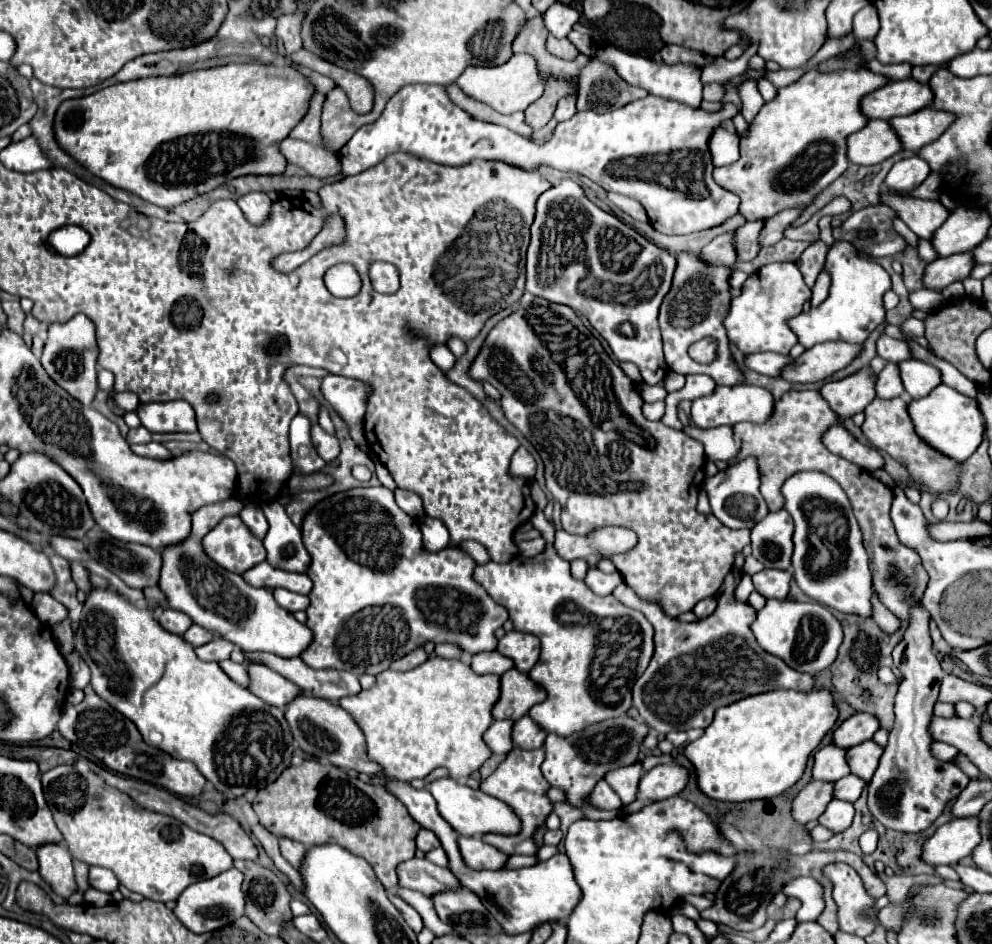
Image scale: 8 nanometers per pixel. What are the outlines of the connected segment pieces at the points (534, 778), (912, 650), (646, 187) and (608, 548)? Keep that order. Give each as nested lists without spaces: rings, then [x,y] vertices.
[[[514,746],[506,760],[496,768],[494,774],[490,774],[480,790],[484,790],[484,794],[488,796],[494,796],[498,800],[502,800],[504,804],[508,804],[514,814],[520,818],[522,822],[522,830],[516,834],[516,836],[502,836],[502,834],[484,834],[482,840],[496,846],[498,850],[504,852],[505,854],[510,854],[510,856],[515,854],[521,855],[535,855],[538,852],[538,844],[534,842],[532,835],[536,832],[536,828],[540,826],[546,826],[546,818],[548,814],[552,812],[552,802],[550,798],[546,796],[550,784],[546,782],[546,778],[542,776],[540,772],[540,766],[544,762],[544,748],[536,748],[536,750],[522,750],[518,746]]]
[[[916,604],[912,608],[904,640],[894,648],[894,664],[904,676],[896,694],[896,722],[880,758],[880,766],[868,784],[868,808],[872,810],[872,816],[886,828],[898,832],[922,832],[932,826],[944,812],[946,804],[958,798],[970,782],[958,766],[940,762],[930,752],[930,746],[934,744],[930,722],[934,718],[934,704],[938,700],[938,686],[944,678],[944,670],[932,652],[928,622],[928,610],[924,610],[922,604]]]
[[[410,84],[400,88],[386,104],[382,116],[358,128],[352,136],[352,142],[348,142],[340,150],[340,162],[346,176],[360,174],[378,162],[382,162],[392,152],[412,152],[416,156],[424,156],[428,160],[434,160],[438,164],[448,166],[462,166],[474,158],[486,158],[486,160],[504,160],[508,164],[520,166],[520,168],[538,168],[540,164],[574,172],[580,176],[588,176],[596,184],[600,184],[608,192],[618,192],[624,196],[630,196],[638,200],[650,218],[650,224],[664,232],[664,234],[692,234],[698,230],[714,228],[722,222],[726,222],[730,216],[738,212],[740,198],[722,186],[718,186],[712,178],[714,164],[710,160],[708,140],[714,134],[714,130],[724,122],[732,120],[738,114],[734,104],[724,104],[718,112],[704,112],[700,108],[688,108],[682,102],[666,100],[660,96],[646,96],[642,100],[634,100],[628,106],[598,114],[594,110],[582,110],[576,112],[570,120],[560,122],[554,130],[554,136],[546,144],[534,144],[532,140],[504,128],[498,124],[480,122],[472,116],[468,116],[462,108],[450,102],[444,86],[428,86],[428,84]]]
[[[600,528],[590,536],[576,536],[564,530],[556,530],[554,538],[554,548],[560,558],[568,562],[574,558],[584,558],[588,560],[590,568],[594,568],[598,560],[610,554],[630,550],[634,544],[636,534],[632,534],[628,528]]]

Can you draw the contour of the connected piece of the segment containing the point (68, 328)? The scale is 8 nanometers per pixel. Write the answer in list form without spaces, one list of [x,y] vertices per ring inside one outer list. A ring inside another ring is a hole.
[[[76,314],[72,320],[60,324],[52,324],[48,330],[46,346],[42,352],[42,366],[58,382],[68,394],[80,400],[84,406],[90,406],[96,390],[98,390],[98,374],[96,374],[96,360],[98,360],[98,346],[96,346],[96,326],[86,314]]]

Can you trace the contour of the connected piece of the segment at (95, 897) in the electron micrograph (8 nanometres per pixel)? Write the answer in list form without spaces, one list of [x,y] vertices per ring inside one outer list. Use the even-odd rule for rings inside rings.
[[[90,886],[82,896],[84,896],[84,902],[88,902],[88,904],[92,904],[92,906],[106,906],[106,904],[112,900],[110,894],[100,892],[100,890],[92,888],[92,886]]]

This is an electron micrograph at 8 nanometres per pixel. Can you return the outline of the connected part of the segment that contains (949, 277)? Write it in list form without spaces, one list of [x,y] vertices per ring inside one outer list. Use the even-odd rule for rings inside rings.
[[[972,252],[938,258],[926,266],[924,286],[928,290],[942,290],[944,286],[948,286],[956,280],[968,278],[974,266],[976,266],[976,260],[974,260]]]

